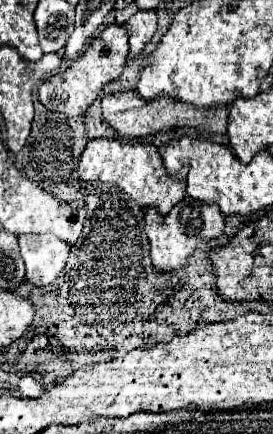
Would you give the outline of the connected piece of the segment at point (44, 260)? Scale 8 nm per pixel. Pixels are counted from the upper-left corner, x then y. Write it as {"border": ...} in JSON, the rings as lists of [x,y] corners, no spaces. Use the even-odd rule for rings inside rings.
{"border":[[[24,234],[18,238],[22,258],[26,264],[26,280],[36,286],[46,286],[58,278],[64,258],[68,256],[68,244],[52,234]]]}

